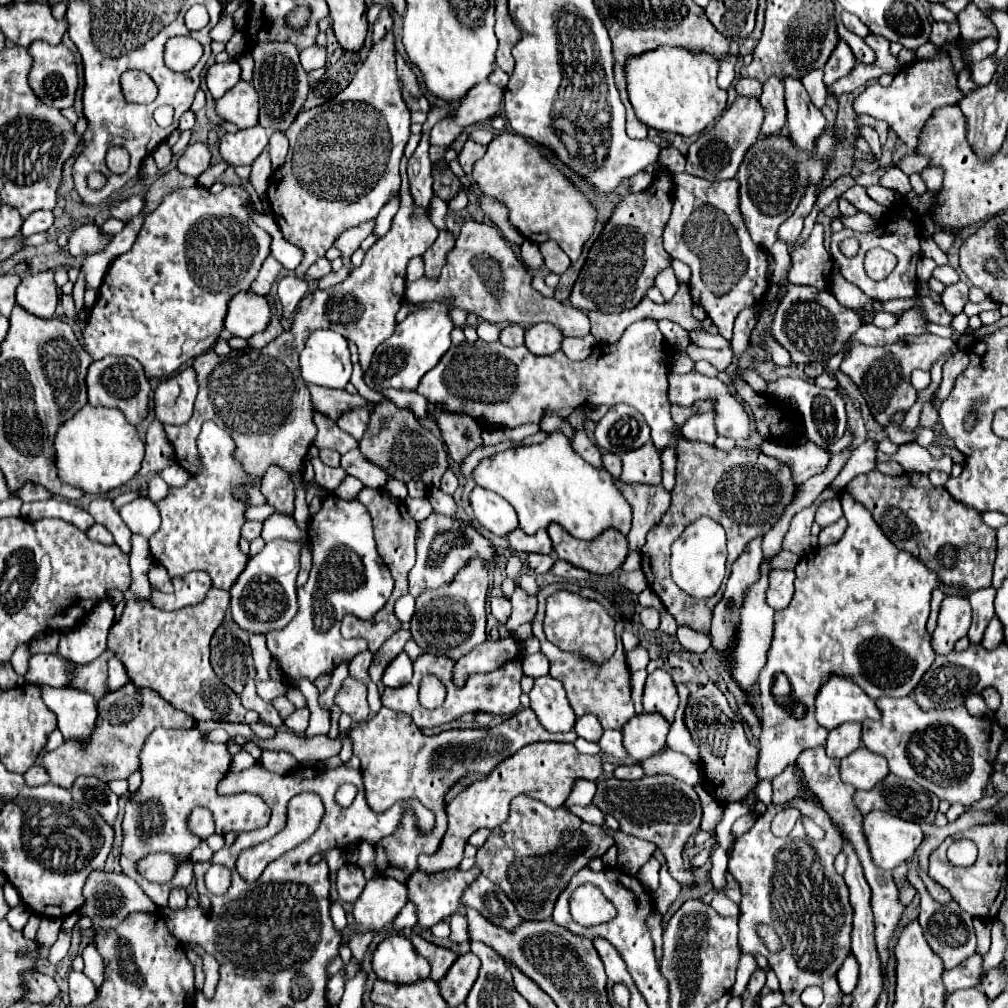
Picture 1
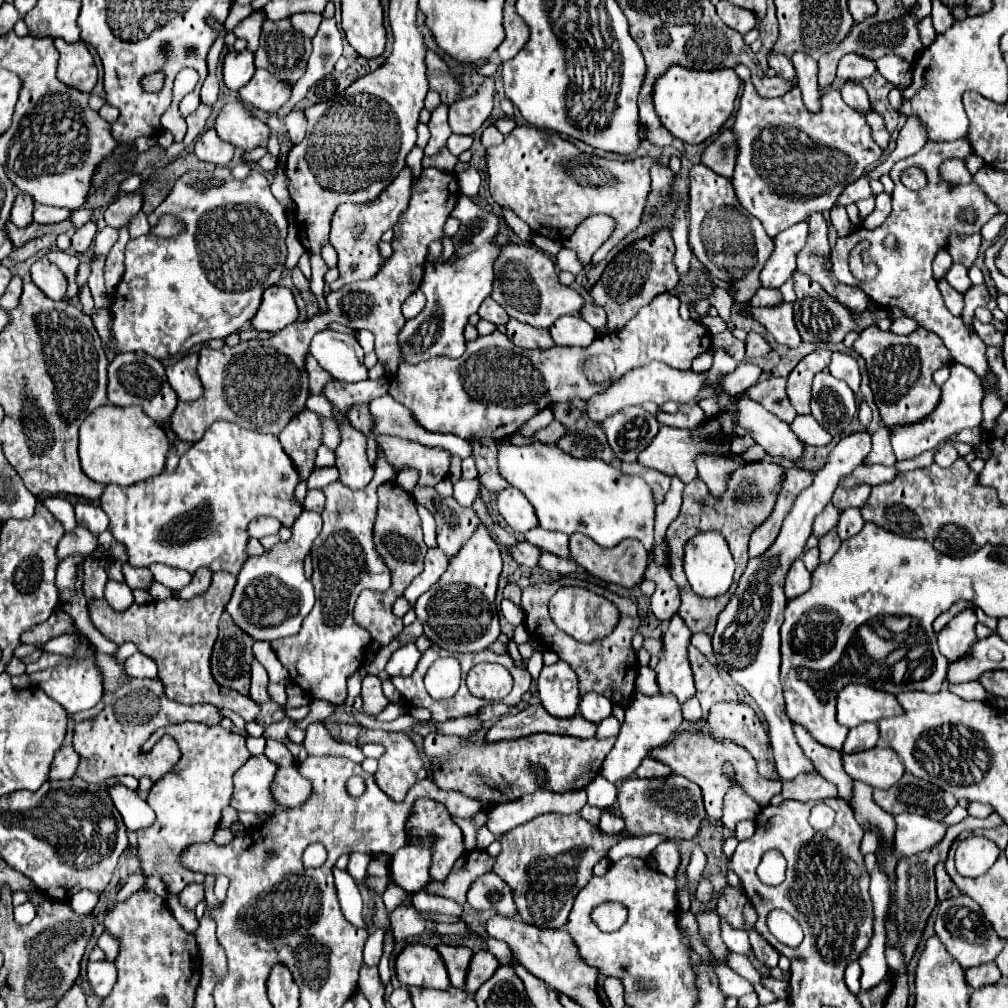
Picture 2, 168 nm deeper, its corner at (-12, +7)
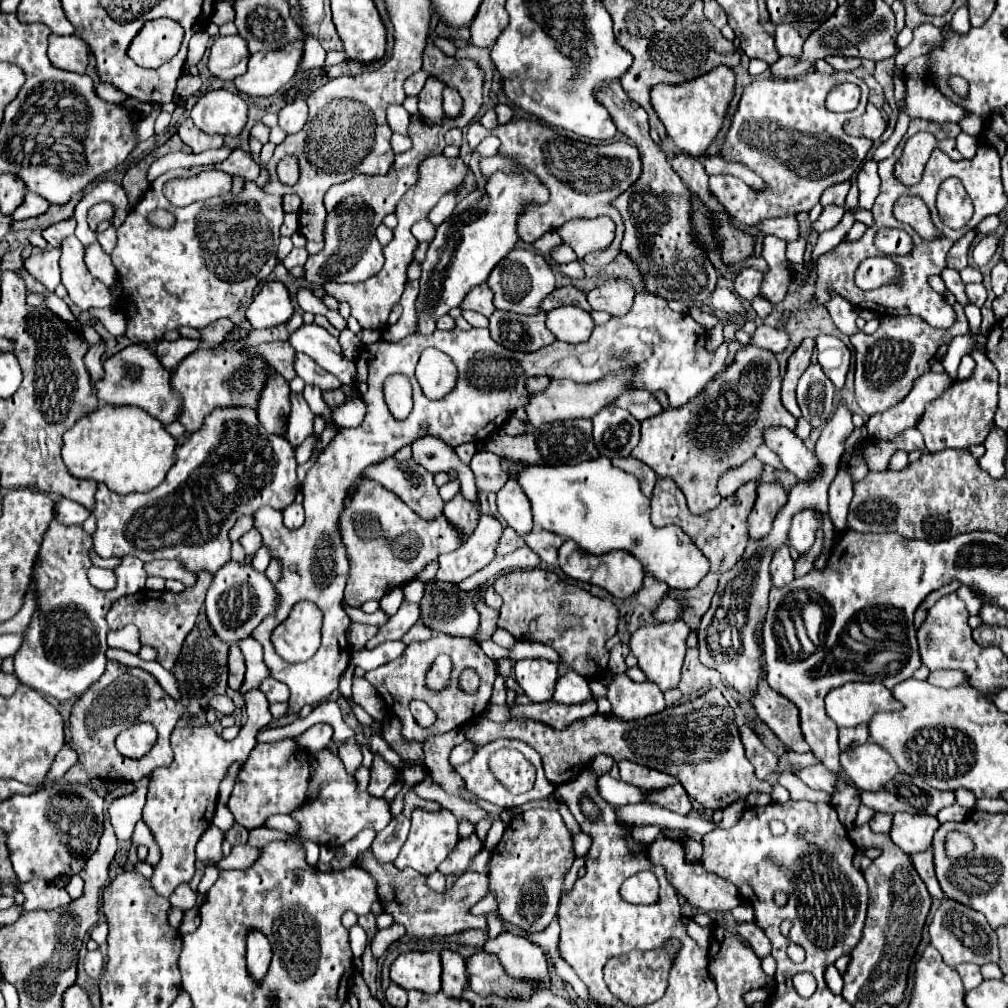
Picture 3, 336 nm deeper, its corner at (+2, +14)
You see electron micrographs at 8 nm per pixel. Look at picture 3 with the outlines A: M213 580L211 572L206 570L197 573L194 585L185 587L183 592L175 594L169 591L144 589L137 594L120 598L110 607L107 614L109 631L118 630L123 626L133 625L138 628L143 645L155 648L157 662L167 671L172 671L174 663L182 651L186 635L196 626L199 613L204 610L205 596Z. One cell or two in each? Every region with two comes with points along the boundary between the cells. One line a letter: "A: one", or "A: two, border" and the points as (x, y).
A: one

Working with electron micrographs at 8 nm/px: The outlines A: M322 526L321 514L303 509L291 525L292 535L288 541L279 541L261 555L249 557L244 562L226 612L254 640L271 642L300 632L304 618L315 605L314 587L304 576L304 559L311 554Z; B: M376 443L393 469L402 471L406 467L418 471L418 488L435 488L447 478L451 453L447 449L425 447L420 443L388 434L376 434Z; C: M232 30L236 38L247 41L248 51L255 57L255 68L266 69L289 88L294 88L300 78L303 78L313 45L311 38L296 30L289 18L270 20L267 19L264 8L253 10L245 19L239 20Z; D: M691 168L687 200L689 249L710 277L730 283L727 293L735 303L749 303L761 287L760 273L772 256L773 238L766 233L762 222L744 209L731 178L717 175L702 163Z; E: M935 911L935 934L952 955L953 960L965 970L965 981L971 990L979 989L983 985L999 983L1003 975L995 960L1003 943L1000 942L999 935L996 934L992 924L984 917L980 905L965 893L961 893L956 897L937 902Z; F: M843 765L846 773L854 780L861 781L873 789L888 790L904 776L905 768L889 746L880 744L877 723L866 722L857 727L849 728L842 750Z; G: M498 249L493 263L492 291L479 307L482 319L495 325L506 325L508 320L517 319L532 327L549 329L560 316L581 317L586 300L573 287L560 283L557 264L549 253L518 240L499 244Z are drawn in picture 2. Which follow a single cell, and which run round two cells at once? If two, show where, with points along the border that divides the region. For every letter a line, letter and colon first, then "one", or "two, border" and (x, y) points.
A: one
B: one
C: two, border (267, 19), (263, 23), (255, 54)
D: one
E: two, border (994, 961), (990, 960), (982, 964), (969, 966), (965, 970)
F: two, border (880, 744), (871, 746), (866, 750), (842, 754)
G: two, border (489, 297), (493, 298), (511, 318)

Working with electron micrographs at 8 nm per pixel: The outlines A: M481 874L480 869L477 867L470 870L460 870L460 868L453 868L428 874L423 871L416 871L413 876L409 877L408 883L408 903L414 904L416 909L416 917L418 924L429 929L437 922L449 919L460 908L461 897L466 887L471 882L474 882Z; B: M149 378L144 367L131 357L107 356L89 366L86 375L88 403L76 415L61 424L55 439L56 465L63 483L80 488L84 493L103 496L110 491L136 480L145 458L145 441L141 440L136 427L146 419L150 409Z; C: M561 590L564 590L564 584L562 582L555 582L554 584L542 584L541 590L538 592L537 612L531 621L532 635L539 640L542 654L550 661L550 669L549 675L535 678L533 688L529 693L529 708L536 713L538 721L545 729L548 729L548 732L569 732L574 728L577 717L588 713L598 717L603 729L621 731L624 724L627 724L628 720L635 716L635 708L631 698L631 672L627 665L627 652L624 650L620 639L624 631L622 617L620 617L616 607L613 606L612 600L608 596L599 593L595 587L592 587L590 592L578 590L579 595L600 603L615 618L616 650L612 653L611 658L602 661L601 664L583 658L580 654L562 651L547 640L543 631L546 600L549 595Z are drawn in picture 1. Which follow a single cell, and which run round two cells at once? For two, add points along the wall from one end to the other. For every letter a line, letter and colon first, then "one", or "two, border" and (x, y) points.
A: one
B: two, border (89, 404), (115, 407), (135, 427)
C: two, border (548, 675), (551, 675), (561, 683), (565, 689), (569, 705), (576, 717)

